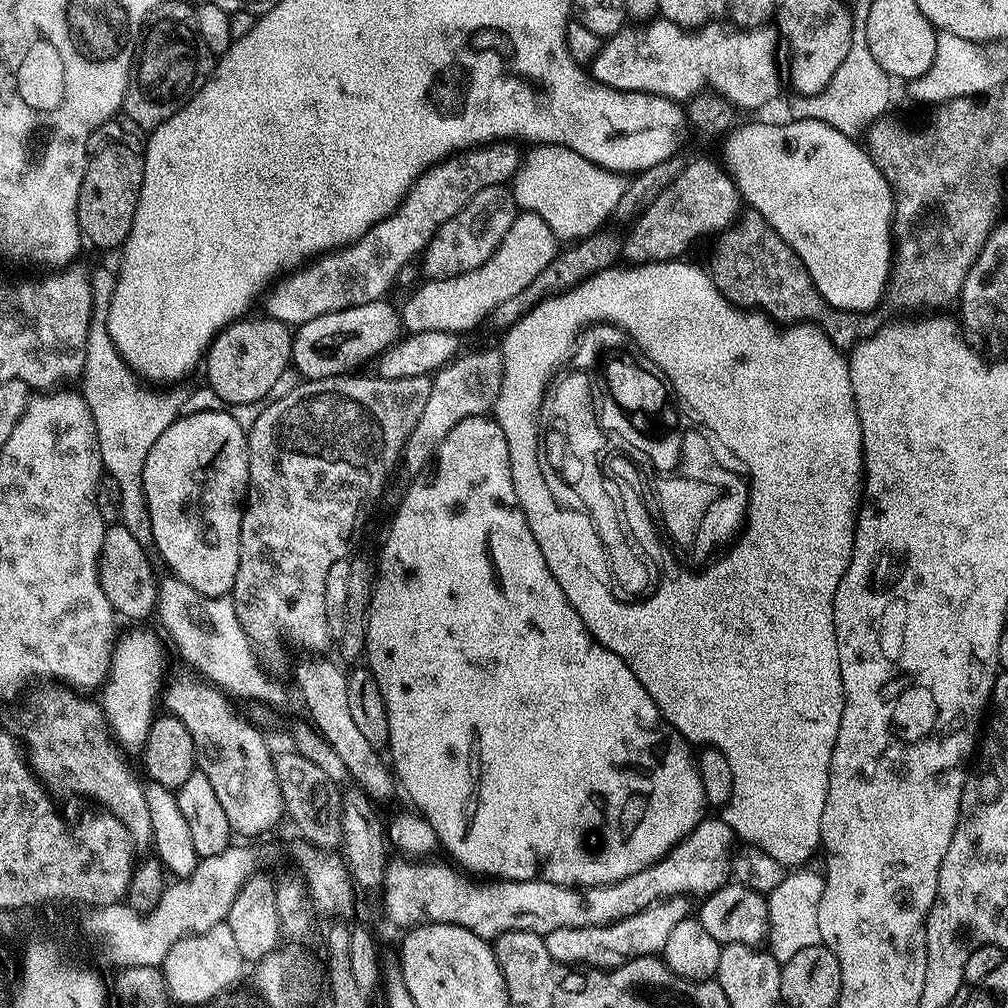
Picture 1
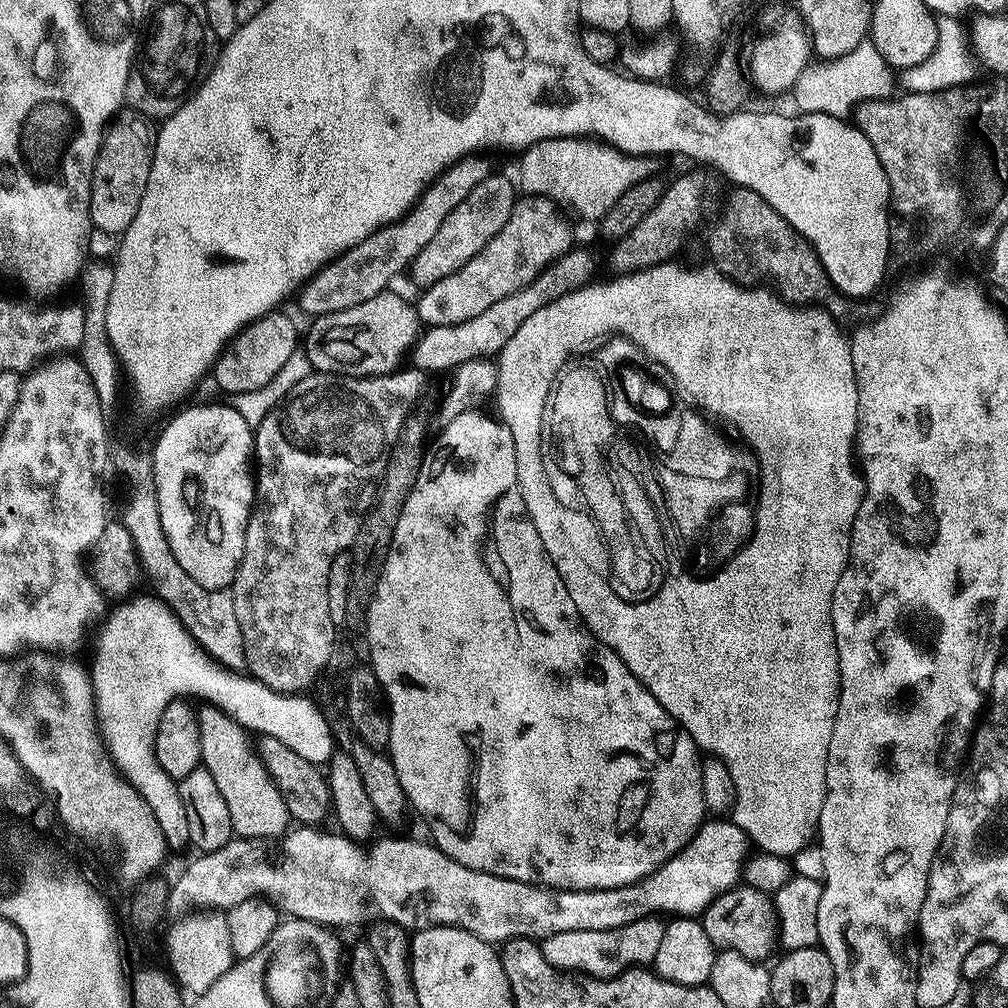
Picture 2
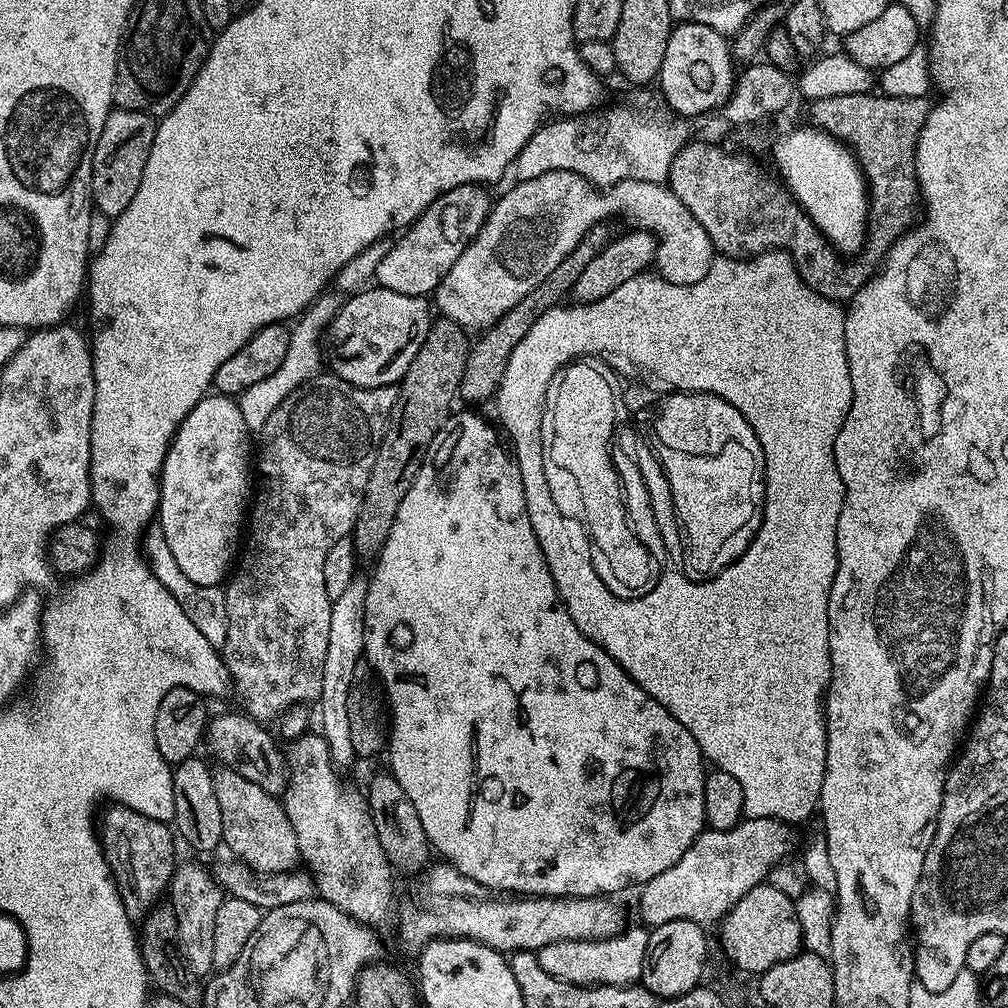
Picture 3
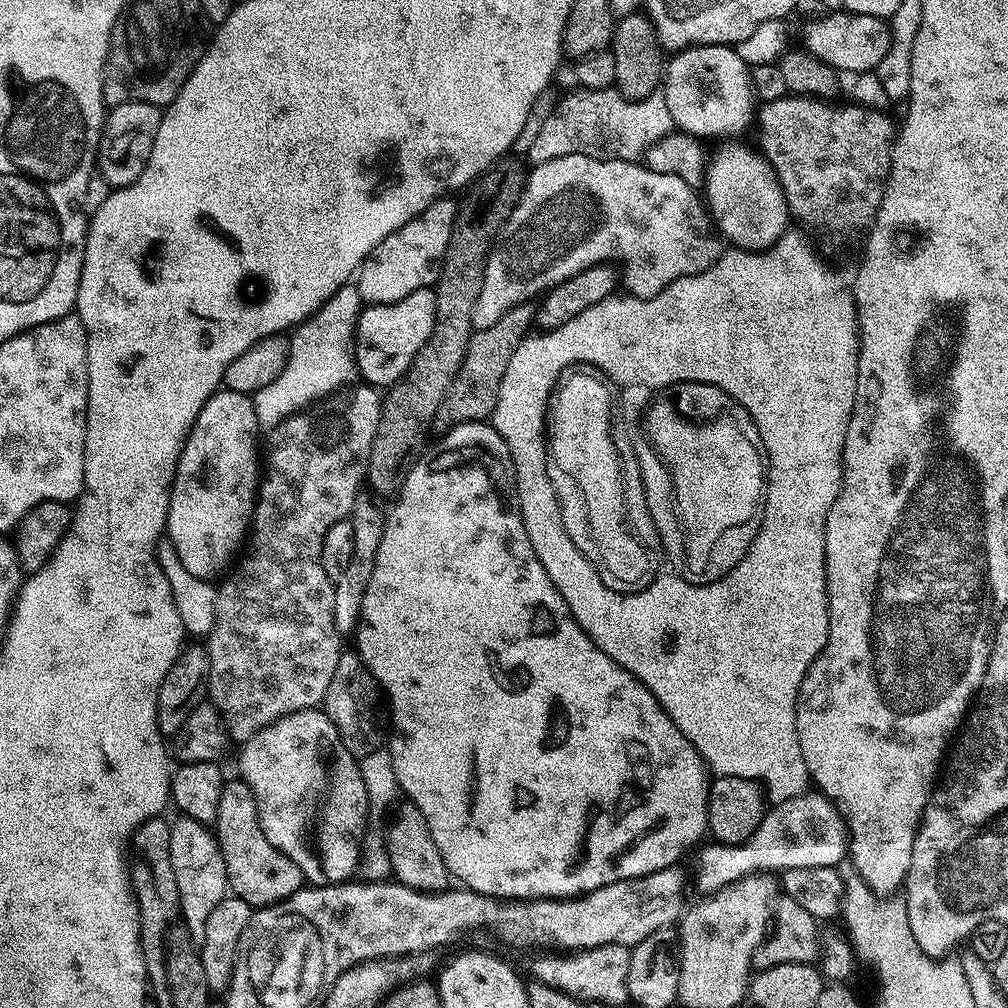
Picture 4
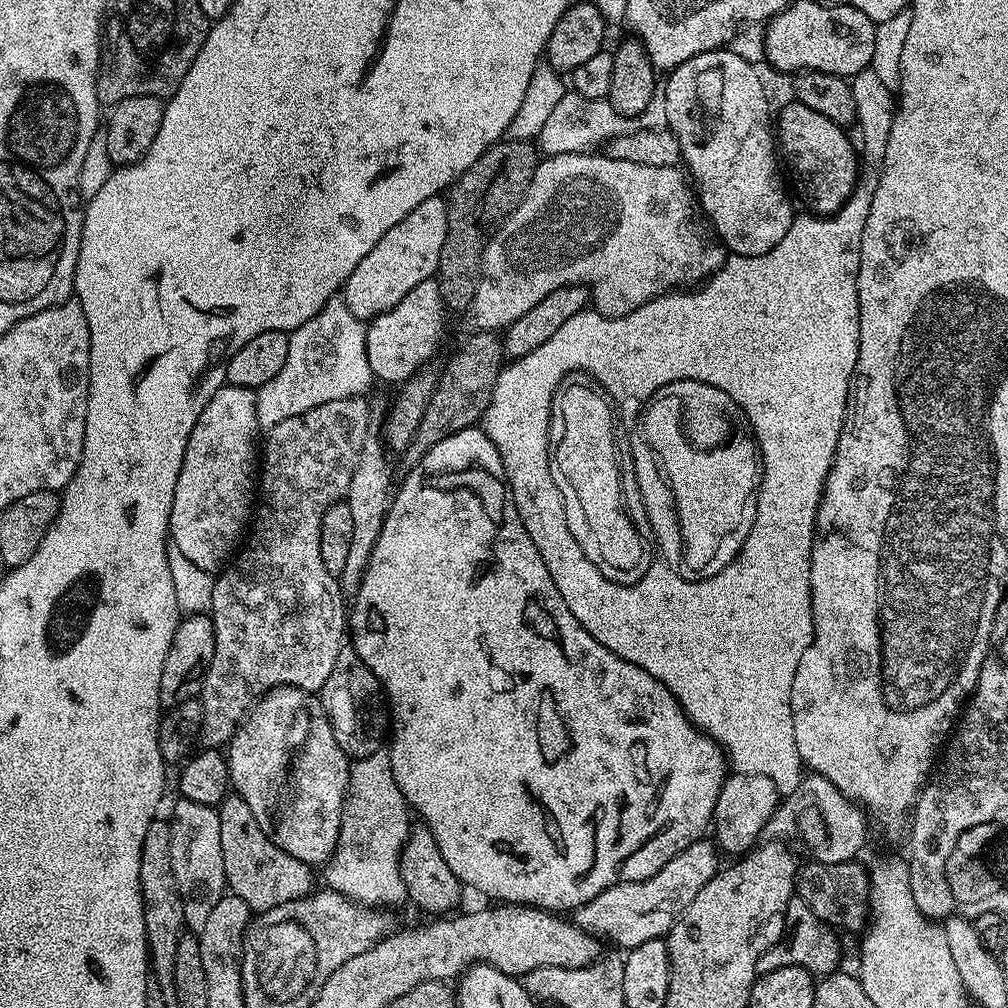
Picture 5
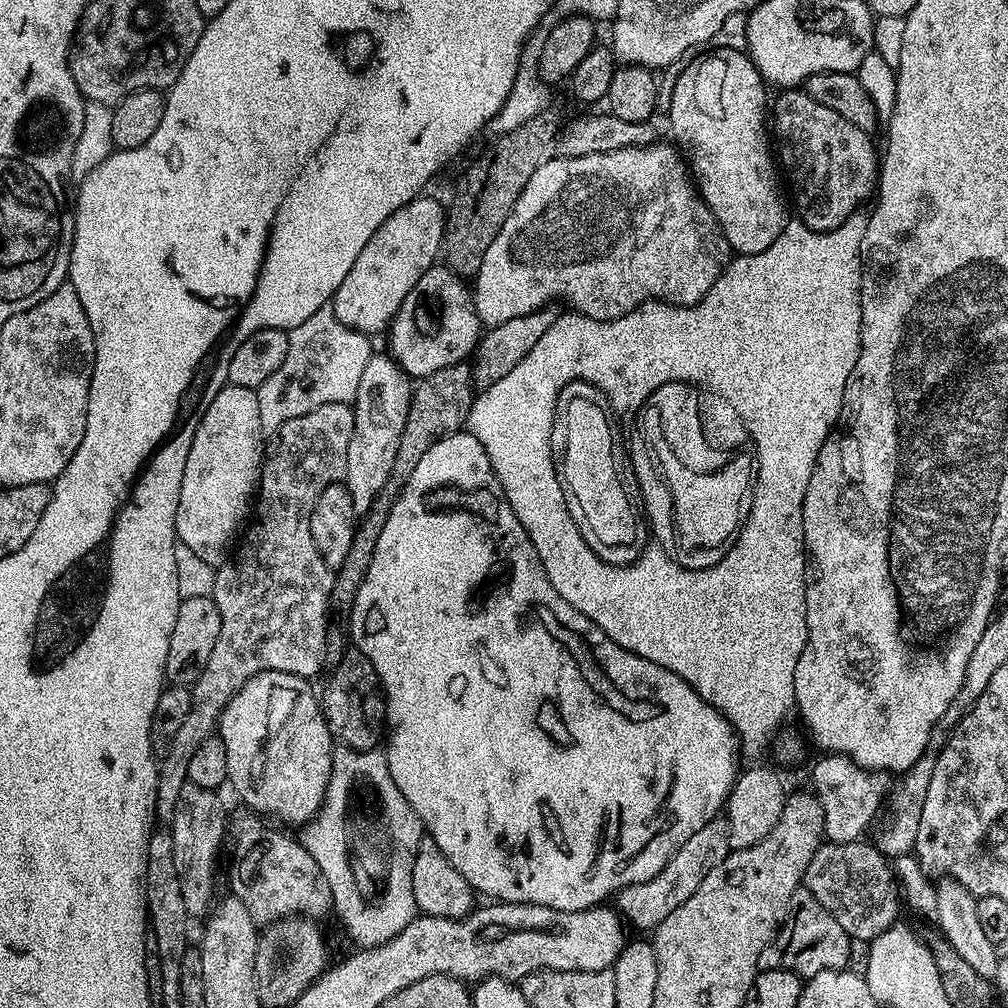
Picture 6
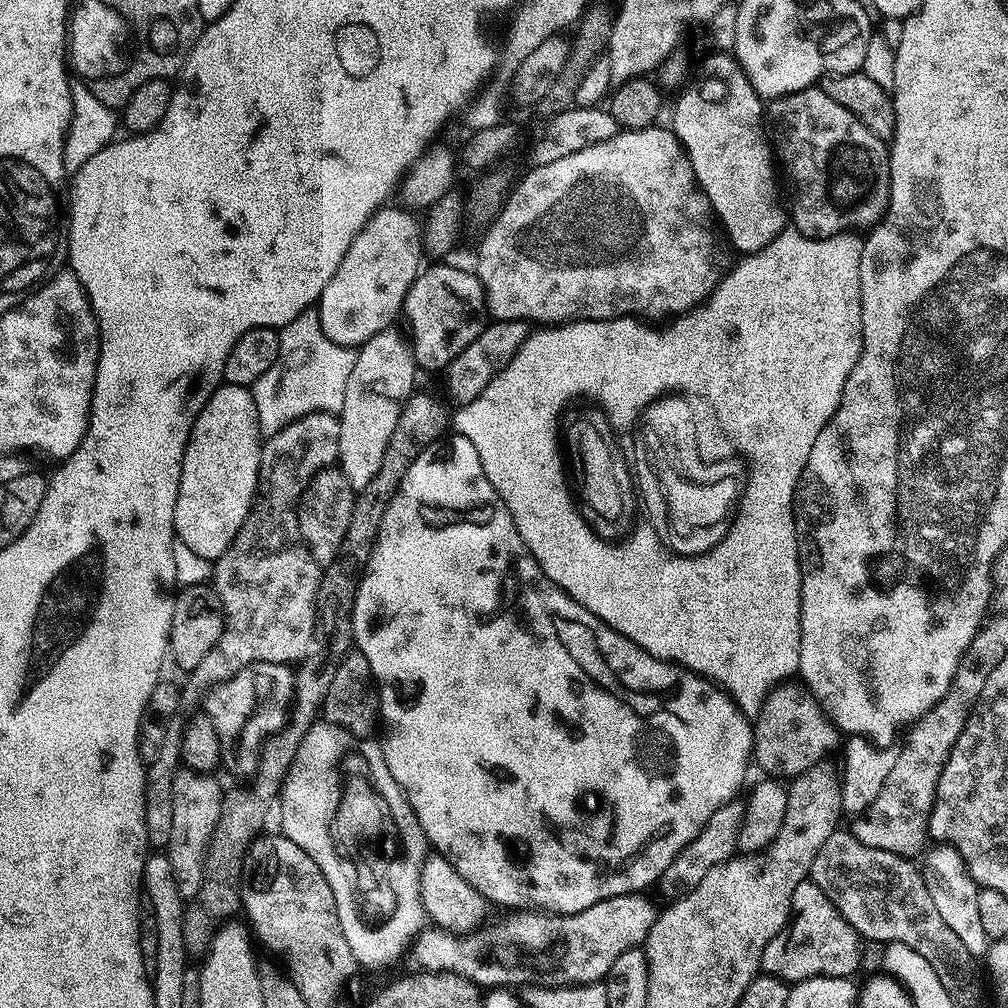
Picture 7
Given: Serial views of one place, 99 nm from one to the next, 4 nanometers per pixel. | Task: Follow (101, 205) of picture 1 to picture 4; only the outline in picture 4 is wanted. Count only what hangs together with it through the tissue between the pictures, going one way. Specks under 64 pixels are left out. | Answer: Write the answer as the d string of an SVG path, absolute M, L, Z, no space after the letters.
M126 102L111 109L104 117L104 130L100 134L100 151L96 154L99 179L108 183L109 189L130 186L146 170L154 138L158 134L161 109L146 102Z

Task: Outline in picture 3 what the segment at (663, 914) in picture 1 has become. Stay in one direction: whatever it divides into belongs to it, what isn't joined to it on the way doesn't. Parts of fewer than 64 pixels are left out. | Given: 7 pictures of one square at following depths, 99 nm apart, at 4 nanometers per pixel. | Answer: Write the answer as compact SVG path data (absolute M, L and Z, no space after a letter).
M625 927L617 936L601 940L562 940L550 942L550 946L535 949L538 966L546 970L555 980L571 984L595 986L618 986L626 988L635 985L642 974L642 962L646 958L649 929Z

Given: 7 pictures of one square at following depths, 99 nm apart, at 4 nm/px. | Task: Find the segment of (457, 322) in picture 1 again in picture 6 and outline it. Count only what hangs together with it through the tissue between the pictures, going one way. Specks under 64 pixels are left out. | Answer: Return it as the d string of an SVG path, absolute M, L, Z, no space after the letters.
M653 142L634 148L623 148L606 154L553 158L547 160L542 166L538 166L538 170L534 170L518 202L514 202L506 222L502 222L494 242L490 242L482 258L482 266L476 271L474 299L481 325L496 328L502 322L510 322L510 318L518 318L522 314L538 312L541 308L555 305L555 300L565 300L571 311L579 312L581 316L589 316L595 320L617 320L619 316L625 316L626 313L634 311L645 302L663 302L677 306L700 303L700 299L712 289L714 282L730 263L728 239L724 236L724 231L720 229L720 223L714 218L708 204L694 187L690 179L689 165L682 159L681 153L671 143L668 143L669 145L660 143Z

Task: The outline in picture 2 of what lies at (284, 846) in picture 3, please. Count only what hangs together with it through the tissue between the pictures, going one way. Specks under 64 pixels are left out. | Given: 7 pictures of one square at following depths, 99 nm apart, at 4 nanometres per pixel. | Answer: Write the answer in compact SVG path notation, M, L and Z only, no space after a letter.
M219 706L200 708L200 745L202 766L210 770L222 798L226 798L226 810L230 810L232 831L237 837L283 837L290 828L290 817L284 796L276 788L263 763L249 744L249 733L224 713Z

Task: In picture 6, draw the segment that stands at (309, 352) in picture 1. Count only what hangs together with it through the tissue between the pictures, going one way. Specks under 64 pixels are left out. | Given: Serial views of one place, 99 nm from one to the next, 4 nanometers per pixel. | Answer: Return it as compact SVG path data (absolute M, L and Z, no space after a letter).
M447 266L427 268L418 278L414 290L406 294L406 302L390 325L390 355L409 377L423 378L446 366L467 361L480 343L482 325L476 313L476 302L463 279Z

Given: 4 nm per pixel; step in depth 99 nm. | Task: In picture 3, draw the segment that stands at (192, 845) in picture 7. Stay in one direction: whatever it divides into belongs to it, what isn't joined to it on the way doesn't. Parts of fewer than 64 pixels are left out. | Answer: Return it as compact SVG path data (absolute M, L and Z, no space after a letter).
M177 863L170 885L170 903L174 906L174 914L178 914L176 947L180 949L180 956L186 967L201 978L207 977L213 971L214 917L225 898L225 890L209 869L207 872L200 864Z

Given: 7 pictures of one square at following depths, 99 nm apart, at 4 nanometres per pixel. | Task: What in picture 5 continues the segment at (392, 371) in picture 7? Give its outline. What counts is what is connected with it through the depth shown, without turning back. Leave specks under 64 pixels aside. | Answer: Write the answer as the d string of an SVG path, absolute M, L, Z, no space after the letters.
M375 438L365 440L364 449L356 459L354 478L350 478L346 497L346 503L350 506L350 514L354 521L354 538L350 542L350 554L346 557L346 566L342 566L342 574L338 577L338 583L340 591L348 598L355 597L360 588L364 571L370 562L370 554L374 550L374 542L378 542L378 534L382 534L384 515L388 512L390 503L388 479L391 478L392 472L388 469L387 458L384 457L385 449L382 447L381 441L376 440Z

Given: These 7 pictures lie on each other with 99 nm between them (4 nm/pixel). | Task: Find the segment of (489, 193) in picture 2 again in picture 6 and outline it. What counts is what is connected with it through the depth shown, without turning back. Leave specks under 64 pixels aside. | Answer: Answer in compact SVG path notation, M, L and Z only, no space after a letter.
M421 194L406 206L394 210L394 214L374 230L370 242L362 246L362 254L354 258L350 274L342 278L342 286L338 286L332 297L330 307L338 322L365 334L380 332L383 328L385 331L398 314L402 302L406 302L406 294L414 290L424 271L433 267L435 260L432 259L441 251L445 231L445 205L431 200L428 194Z

